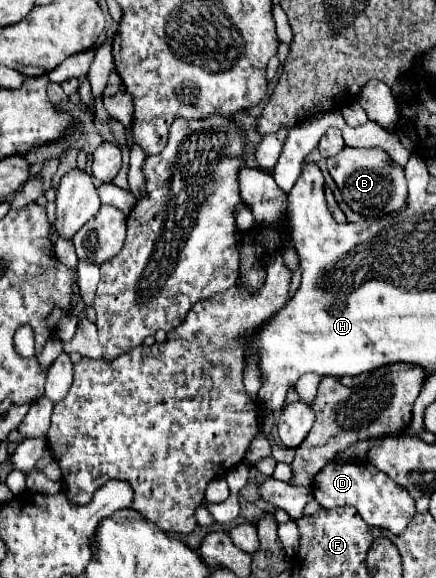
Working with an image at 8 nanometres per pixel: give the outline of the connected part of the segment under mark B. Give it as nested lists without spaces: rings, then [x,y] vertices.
[[[344,147],[338,155],[328,159],[328,171],[342,191],[344,201],[348,207],[360,215],[366,217],[378,217],[386,213],[398,211],[406,203],[408,187],[406,187],[406,177],[402,169],[392,169],[392,157],[380,149],[354,149],[354,147]]]

